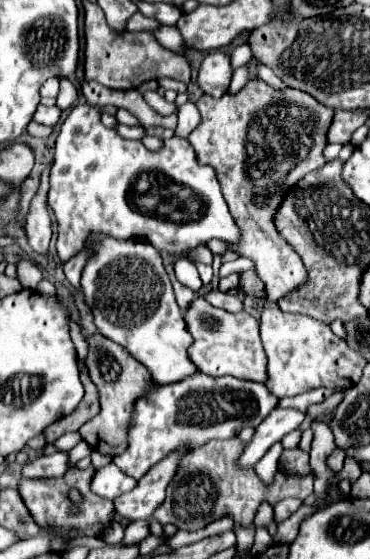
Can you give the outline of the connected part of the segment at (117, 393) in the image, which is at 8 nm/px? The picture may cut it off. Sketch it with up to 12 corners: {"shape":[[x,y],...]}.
{"shape":[[103,335],[85,337],[101,411],[79,435],[119,455],[147,367]]}

